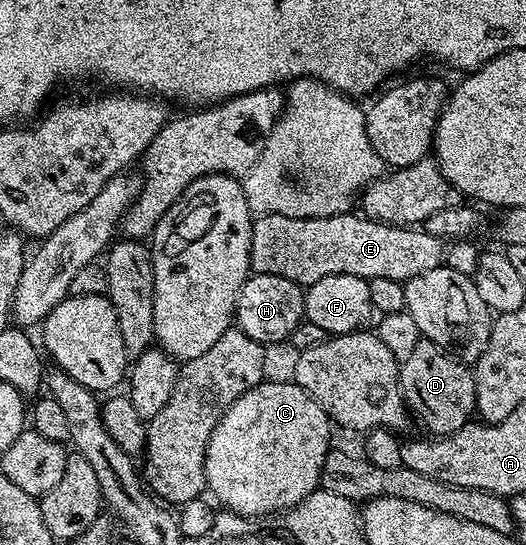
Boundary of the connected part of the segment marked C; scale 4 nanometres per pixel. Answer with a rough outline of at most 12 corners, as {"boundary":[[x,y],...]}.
{"boundary":[[298,384],[232,402],[204,470],[223,509],[285,512],[319,487],[330,417]]}

